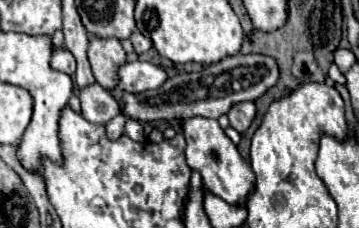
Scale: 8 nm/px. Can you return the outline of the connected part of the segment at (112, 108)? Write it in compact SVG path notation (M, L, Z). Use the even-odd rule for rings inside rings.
M98 82L78 90L82 104L82 116L94 124L108 124L116 116L116 98L104 90Z

